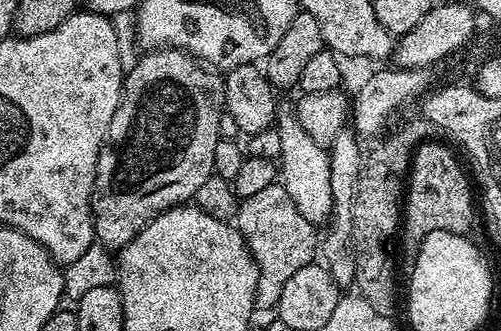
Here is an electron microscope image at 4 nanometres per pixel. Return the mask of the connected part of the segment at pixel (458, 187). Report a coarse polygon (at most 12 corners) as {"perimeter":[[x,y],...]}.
{"perimeter":[[442,143],[415,147],[402,250],[467,235],[474,186]]}

